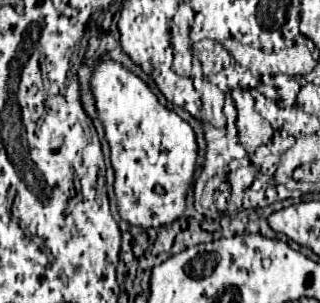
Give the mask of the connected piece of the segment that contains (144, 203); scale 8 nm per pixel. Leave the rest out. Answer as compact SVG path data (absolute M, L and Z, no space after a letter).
M112 59L100 61L96 65L92 75L92 91L112 151L110 159L116 175L114 191L118 199L120 217L130 225L138 225L144 229L158 228L179 219L186 209L186 193L193 181L196 159L198 159L198 145L192 127L174 111L160 105L156 95L140 77L136 77L134 73L130 73L126 67L122 67Z

